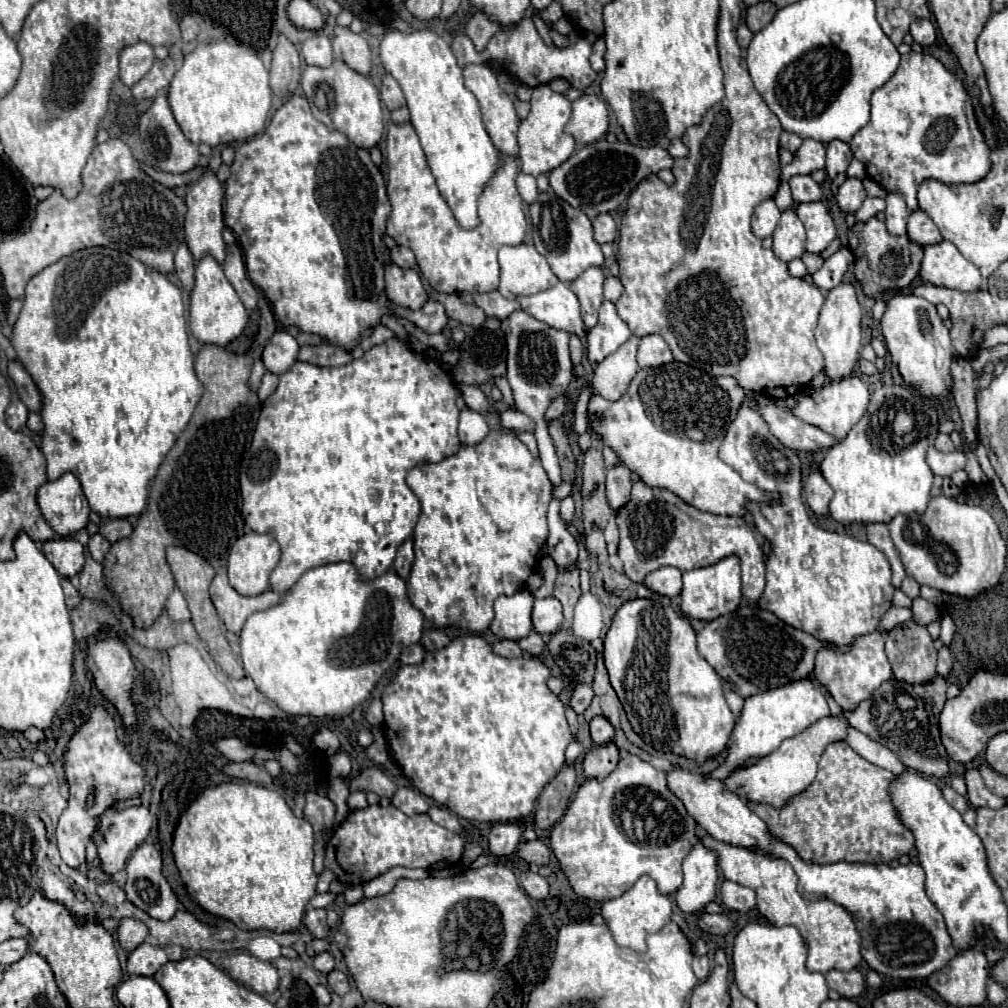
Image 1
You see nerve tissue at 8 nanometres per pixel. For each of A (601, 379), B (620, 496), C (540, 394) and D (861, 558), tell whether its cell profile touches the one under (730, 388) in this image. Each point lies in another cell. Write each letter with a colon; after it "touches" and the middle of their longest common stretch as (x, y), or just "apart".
A: touches (621, 395)
B: touches (626, 466)
C: apart
D: touches (739, 472)

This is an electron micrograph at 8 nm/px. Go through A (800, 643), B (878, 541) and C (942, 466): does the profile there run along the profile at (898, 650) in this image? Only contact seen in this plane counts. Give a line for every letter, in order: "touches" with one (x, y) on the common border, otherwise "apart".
A: apart
B: apart
C: apart

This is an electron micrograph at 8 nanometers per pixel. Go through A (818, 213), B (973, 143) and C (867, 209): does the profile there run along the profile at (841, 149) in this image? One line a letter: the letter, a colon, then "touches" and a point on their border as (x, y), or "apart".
A: apart
B: touches (851, 149)
C: apart

